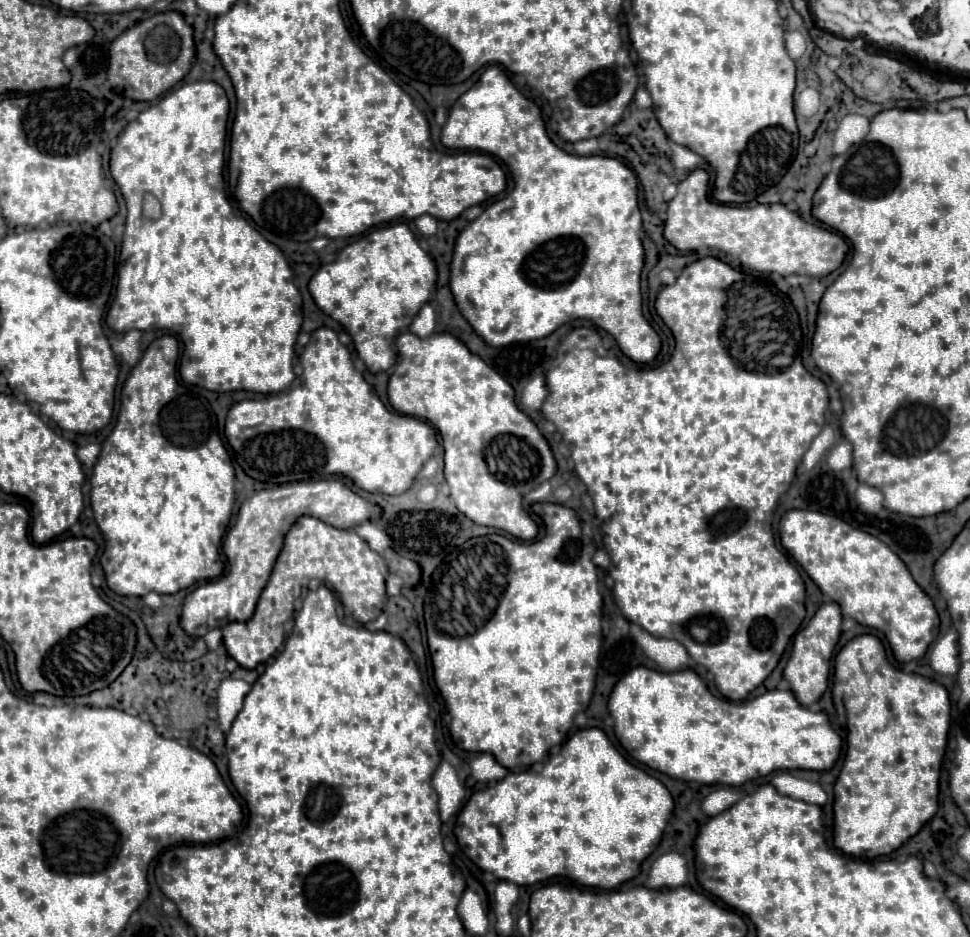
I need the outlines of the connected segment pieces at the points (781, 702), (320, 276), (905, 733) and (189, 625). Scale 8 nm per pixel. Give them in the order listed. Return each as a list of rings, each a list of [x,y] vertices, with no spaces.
[[[638,666],[614,686],[608,710],[616,722],[616,738],[634,760],[672,778],[698,784],[738,786],[776,770],[830,770],[842,750],[842,738],[832,728],[828,714],[804,708],[790,690],[772,690],[752,700],[730,702],[714,696],[694,670],[658,672]]]
[[[390,224],[390,226],[384,226],[384,228],[376,228],[376,230],[372,230],[368,236],[362,236],[360,240],[348,244],[348,246],[338,254],[336,262],[324,264],[324,266],[312,276],[312,280],[310,280],[310,292],[312,292],[314,300],[316,300],[316,304],[318,304],[326,314],[330,314],[334,320],[338,320],[338,322],[348,330],[348,334],[350,334],[352,340],[354,340],[356,352],[358,352],[358,356],[366,362],[368,370],[370,370],[370,372],[382,372],[382,370],[388,370],[390,366],[396,364],[396,358],[398,358],[398,356],[396,356],[396,352],[394,352],[394,348],[392,348],[394,336],[396,336],[402,328],[408,328],[408,326],[412,324],[412,320],[414,320],[414,316],[418,314],[418,310],[420,310],[420,308],[430,300],[430,296],[436,292],[436,278],[438,278],[436,264],[434,264],[432,256],[430,256],[428,252],[424,252],[424,250],[418,246],[418,240],[416,240],[414,232],[412,232],[406,224]]]
[[[862,634],[850,640],[836,656],[836,666],[834,666],[834,690],[832,690],[832,700],[836,709],[836,715],[841,727],[847,731],[846,760],[842,766],[842,772],[836,780],[834,786],[834,844],[844,852],[852,856],[864,856],[864,858],[874,858],[877,856],[887,856],[900,848],[908,838],[920,832],[920,828],[936,814],[938,810],[938,778],[940,778],[940,766],[942,766],[942,756],[946,750],[946,740],[948,740],[948,728],[950,728],[950,698],[948,692],[942,684],[934,680],[926,680],[920,674],[906,674],[898,668],[894,668],[886,660],[886,650],[884,644],[880,642],[878,636],[872,634]]]
[[[339,478],[292,482],[270,490],[260,490],[248,498],[236,516],[236,524],[224,538],[224,554],[228,556],[228,572],[224,578],[210,580],[198,586],[184,602],[182,628],[192,636],[204,636],[210,628],[222,628],[230,622],[246,622],[252,618],[262,588],[266,586],[274,562],[284,546],[284,536],[300,516],[320,518],[336,528],[350,530],[358,524],[382,518],[384,510],[356,492],[352,492]]]

